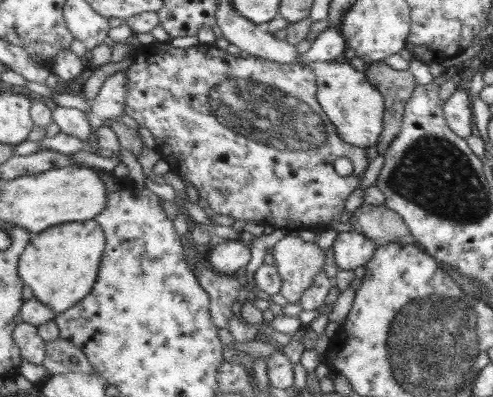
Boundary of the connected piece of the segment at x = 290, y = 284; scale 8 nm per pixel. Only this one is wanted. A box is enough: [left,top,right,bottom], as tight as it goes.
[272,232,326,304]

